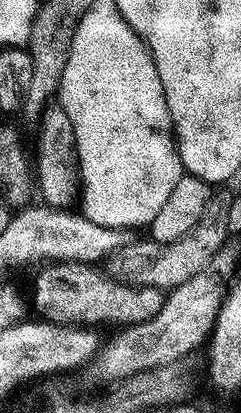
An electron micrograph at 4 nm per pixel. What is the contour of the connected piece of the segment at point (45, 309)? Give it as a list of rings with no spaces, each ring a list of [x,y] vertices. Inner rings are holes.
[[[87,262],[48,265],[36,275],[36,307],[45,320],[58,324],[99,325],[111,319],[145,322],[162,309],[166,295],[161,288],[143,285],[104,283],[96,287],[96,267]],[[128,286],[128,287],[123,287]]]

